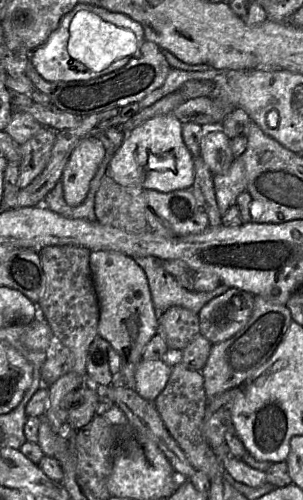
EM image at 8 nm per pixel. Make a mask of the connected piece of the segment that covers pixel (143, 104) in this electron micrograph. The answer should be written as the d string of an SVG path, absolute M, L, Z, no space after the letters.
M171 68L163 85L150 92L145 98L139 101L140 110L153 105L162 97L176 91L180 86L189 80L214 80L225 70L210 69L206 71L186 71Z

